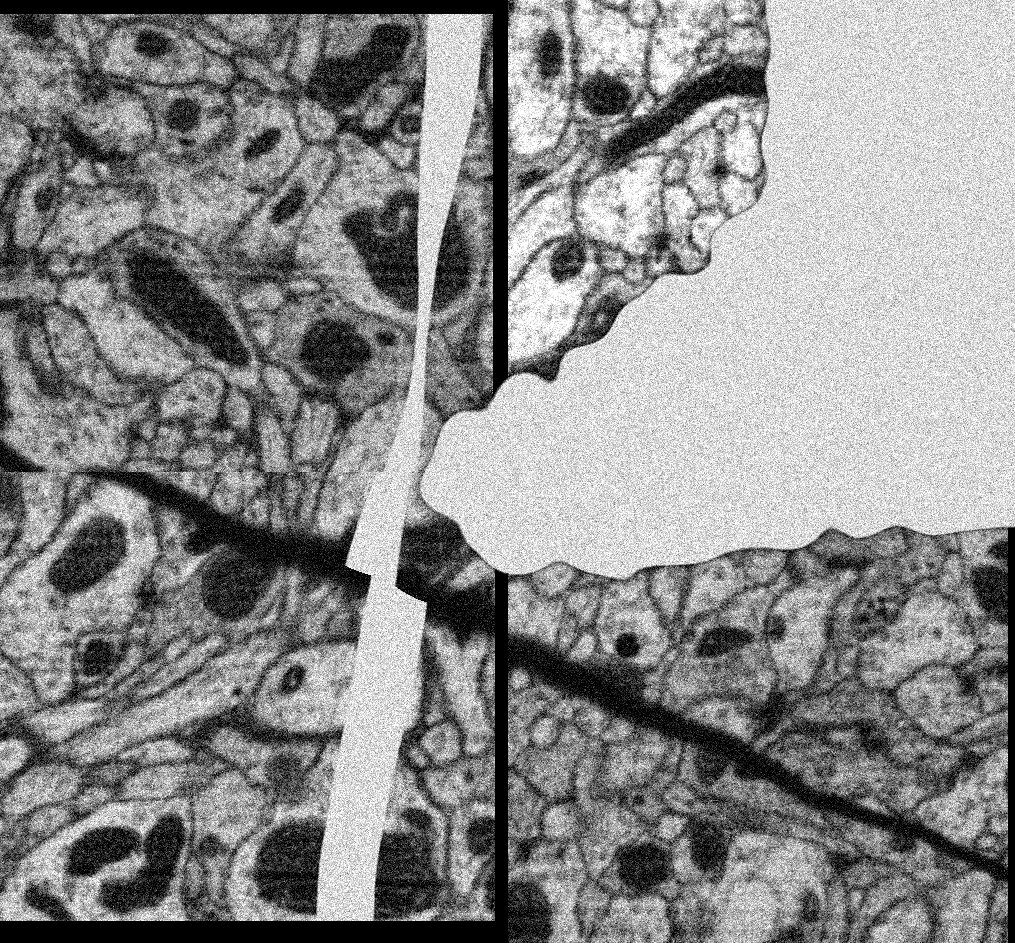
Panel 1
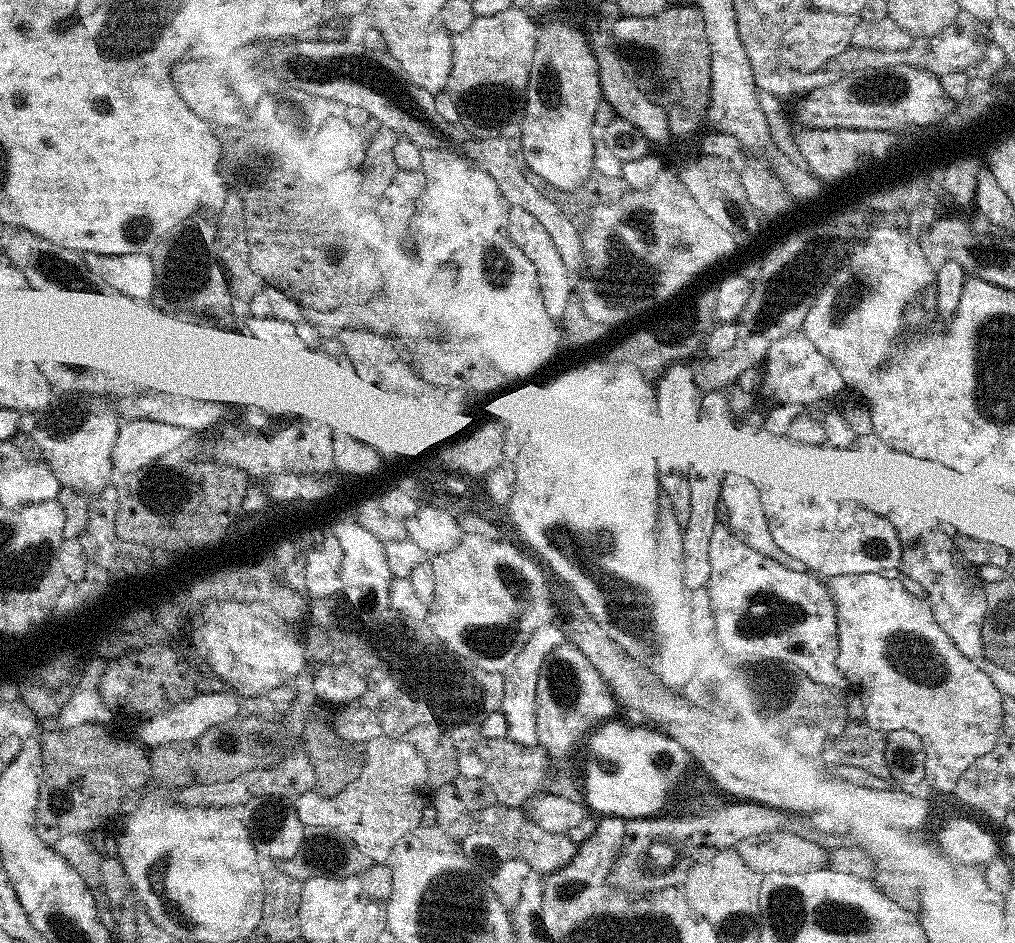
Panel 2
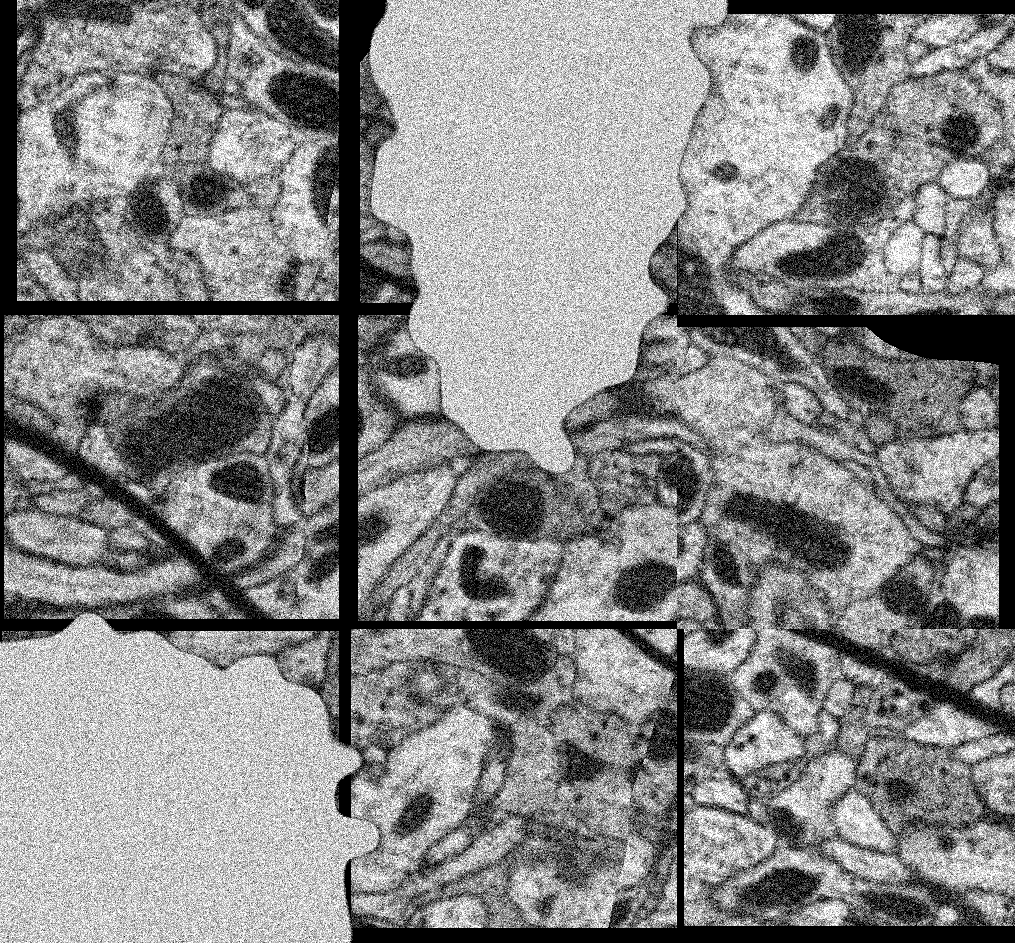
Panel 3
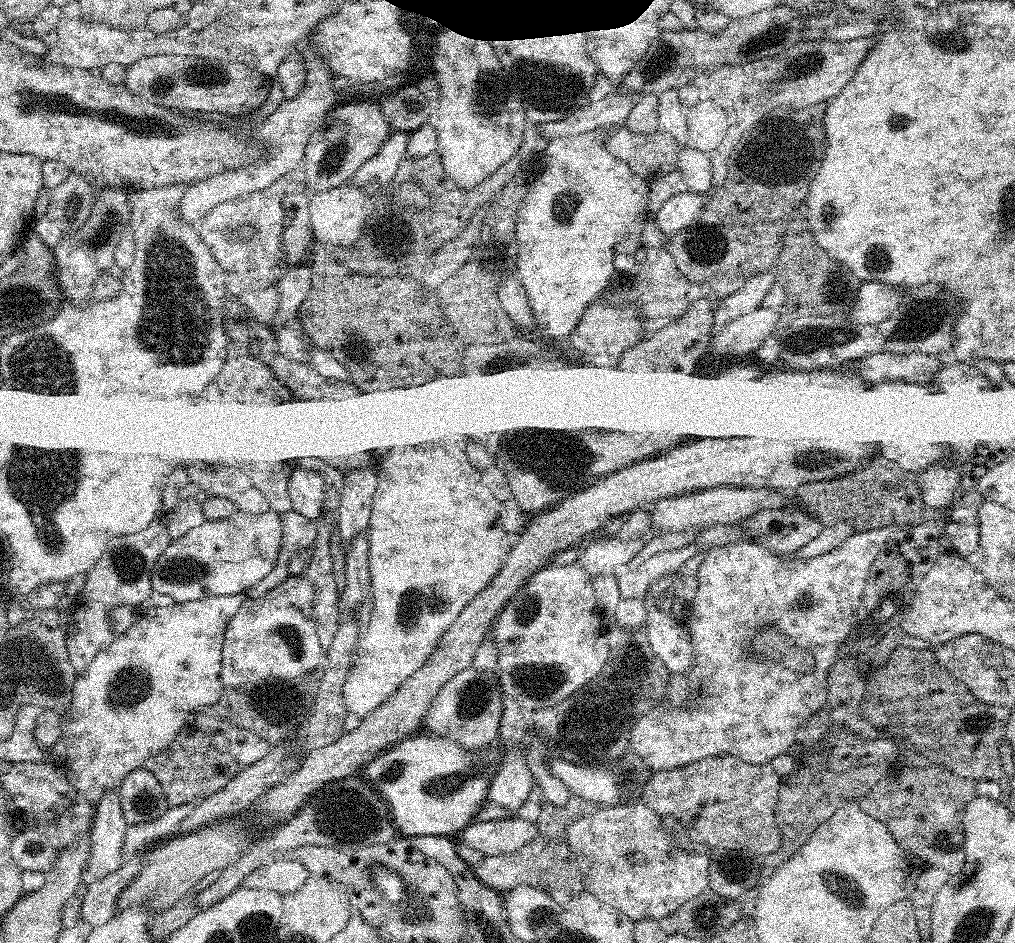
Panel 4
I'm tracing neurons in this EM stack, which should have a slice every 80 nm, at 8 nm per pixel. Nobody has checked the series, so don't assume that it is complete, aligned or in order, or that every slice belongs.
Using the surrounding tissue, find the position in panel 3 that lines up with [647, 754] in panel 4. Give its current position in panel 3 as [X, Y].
[170, 372]

